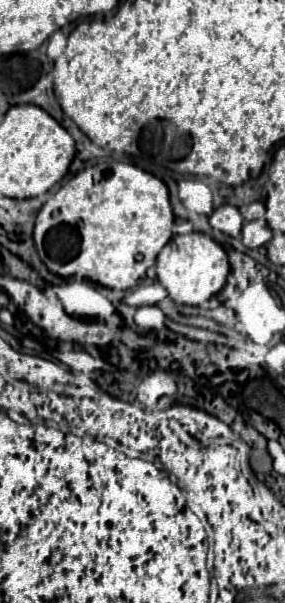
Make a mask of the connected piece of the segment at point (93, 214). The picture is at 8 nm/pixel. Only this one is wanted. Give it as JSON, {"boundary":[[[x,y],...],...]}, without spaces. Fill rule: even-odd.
{"boundary":[[[103,162],[75,174],[39,210],[33,240],[45,266],[63,278],[85,278],[111,290],[133,288],[173,236],[166,184],[125,162]]]}

